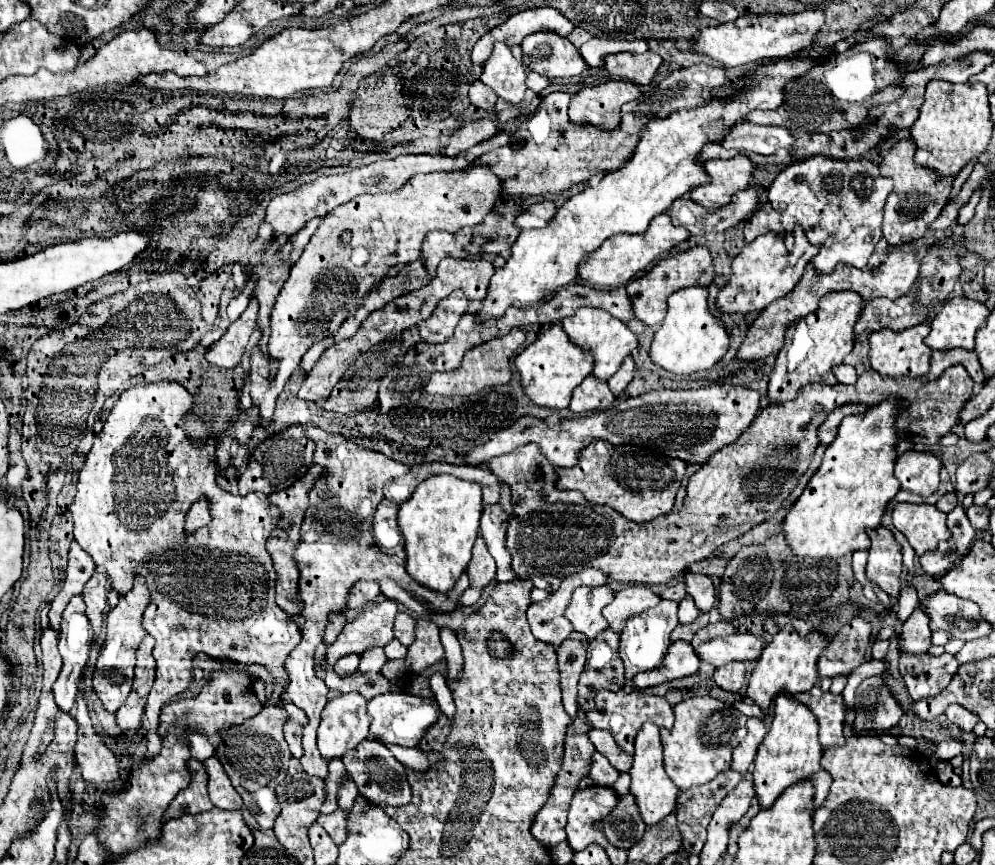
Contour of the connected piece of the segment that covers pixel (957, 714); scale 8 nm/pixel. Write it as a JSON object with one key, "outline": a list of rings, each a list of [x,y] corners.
{"outline":[[[950,705],[950,707],[944,711],[944,715],[948,717],[950,723],[958,725],[962,731],[972,731],[974,725],[978,723],[978,717],[976,717],[974,713],[970,713],[970,711],[966,711],[964,707],[958,707],[958,705]]]}

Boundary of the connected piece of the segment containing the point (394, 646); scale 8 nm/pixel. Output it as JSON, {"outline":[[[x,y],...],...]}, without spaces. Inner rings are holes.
{"outline":[[[394,637],[390,643],[386,643],[384,651],[386,651],[386,657],[388,657],[388,659],[404,659],[404,657],[406,657],[408,647],[406,647],[406,645],[402,645],[402,643]]]}

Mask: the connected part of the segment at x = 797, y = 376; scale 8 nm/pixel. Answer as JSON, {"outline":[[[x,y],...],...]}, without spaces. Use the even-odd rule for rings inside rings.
{"outline":[[[838,291],[838,293],[824,295],[824,299],[820,301],[820,307],[796,325],[791,345],[787,346],[787,353],[782,351],[780,359],[774,363],[774,369],[772,369],[770,381],[768,381],[768,397],[770,397],[768,401],[770,403],[784,403],[786,399],[792,397],[792,391],[798,391],[806,383],[814,383],[814,381],[836,383],[832,367],[840,365],[844,361],[844,357],[852,351],[854,323],[858,319],[862,307],[864,307],[862,297],[852,291]],[[800,356],[806,357],[800,361]],[[788,364],[798,365],[790,367]]]}

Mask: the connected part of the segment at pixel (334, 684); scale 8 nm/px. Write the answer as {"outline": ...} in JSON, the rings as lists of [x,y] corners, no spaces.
{"outline":[[[326,645],[318,647],[318,651],[314,653],[314,659],[316,659],[314,669],[316,669],[316,675],[328,685],[328,689],[339,691],[340,693],[358,691],[366,701],[370,701],[376,695],[388,691],[388,679],[382,673],[362,672],[358,670],[356,673],[346,675],[346,677],[340,677],[332,669],[320,669],[320,665],[324,661],[324,651],[326,651]]]}

